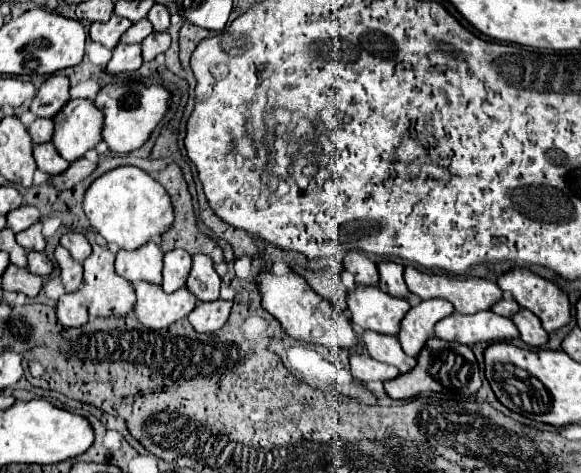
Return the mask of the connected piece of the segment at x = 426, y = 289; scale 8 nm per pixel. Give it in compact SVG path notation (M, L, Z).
M405 267L405 283L409 289L419 295L421 299L447 299L453 303L455 311L463 315L473 315L479 311L489 311L499 299L503 299L503 291L487 279L461 279L461 277L447 277L447 275L431 275L431 273L421 273L415 267Z

